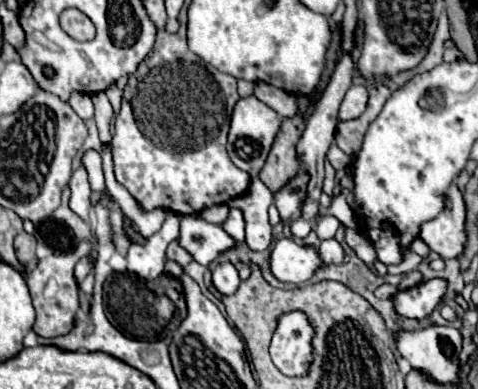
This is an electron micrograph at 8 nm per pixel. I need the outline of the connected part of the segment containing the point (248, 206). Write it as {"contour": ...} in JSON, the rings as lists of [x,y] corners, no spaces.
{"contour":[[[251,179],[247,193],[231,199],[227,205],[237,207],[245,217],[245,241],[253,251],[265,251],[273,243],[267,209],[273,203],[273,193],[257,179]]]}

